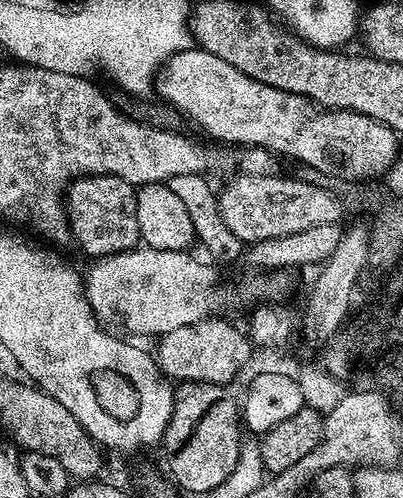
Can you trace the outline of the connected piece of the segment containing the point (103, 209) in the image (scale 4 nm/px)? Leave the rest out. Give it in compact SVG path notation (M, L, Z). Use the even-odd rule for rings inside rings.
M83 176L69 185L67 196L67 211L69 222L85 222L87 224L87 244L79 248L89 258L100 258L119 254L118 248L113 248L113 232L121 232L127 236L123 226L131 226L129 234L139 234L139 218L137 217L137 193L134 185L128 184L118 176ZM129 222L129 224L127 224ZM125 232L125 234L123 234Z

